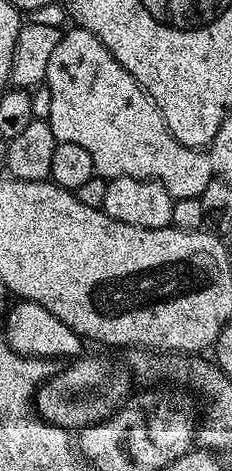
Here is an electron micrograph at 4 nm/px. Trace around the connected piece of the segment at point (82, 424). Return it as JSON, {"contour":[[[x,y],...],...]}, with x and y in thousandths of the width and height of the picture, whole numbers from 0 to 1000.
{"contour":[[[371,756],[315,762],[293,773],[297,781],[293,775],[263,779],[237,798],[216,800],[159,824],[147,839],[147,866],[172,890],[250,909],[341,913],[440,896],[534,864],[556,847],[556,792],[530,779],[496,781],[466,764]]]}

